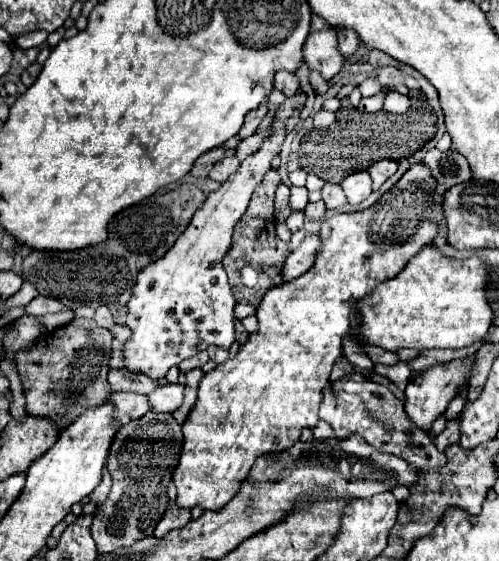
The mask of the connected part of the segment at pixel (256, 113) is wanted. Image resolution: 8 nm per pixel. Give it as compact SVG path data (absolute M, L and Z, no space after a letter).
M264 102L260 108L252 110L252 112L246 116L246 120L244 120L244 126L242 126L242 128L240 128L240 132L236 134L236 138L238 138L238 140L244 140L244 138L252 136L252 134L258 130L260 122L264 120L266 112L268 112L268 106L266 106L266 102Z

